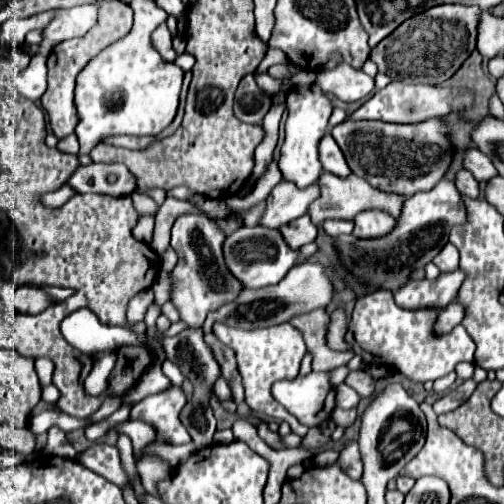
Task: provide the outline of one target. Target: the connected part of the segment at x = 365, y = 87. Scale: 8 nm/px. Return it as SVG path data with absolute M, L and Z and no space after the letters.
M347 63L323 71L317 77L317 83L325 93L331 93L341 101L359 101L367 97L375 87L369 75L365 75L361 69L349 67Z

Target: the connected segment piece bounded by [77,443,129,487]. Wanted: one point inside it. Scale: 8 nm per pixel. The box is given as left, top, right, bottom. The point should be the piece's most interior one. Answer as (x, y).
(104, 459)

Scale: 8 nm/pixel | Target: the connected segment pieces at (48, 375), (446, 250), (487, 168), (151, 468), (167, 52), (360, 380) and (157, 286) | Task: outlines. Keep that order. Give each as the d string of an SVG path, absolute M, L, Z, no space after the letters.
M49 357L35 359L35 369L37 369L37 375L42 387L52 383L54 364Z
M447 243L447 245L439 251L439 255L433 259L433 263L439 267L441 273L455 271L455 269L459 267L459 251L457 251L451 243Z
M467 149L465 151L463 167L469 169L479 183L485 183L485 181L489 181L491 177L497 175L497 171L495 171L493 163L489 161L489 157L485 157L479 149Z
M141 459L137 463L137 473L143 481L143 487L147 493L157 495L157 481L159 479L167 479L169 477L171 467L167 463L157 463L157 459Z
M161 23L161 27L157 27L155 31L155 49L165 61L175 61L175 51L171 47L171 33L165 23Z
M351 371L347 377L345 377L345 383L349 387L353 387L361 397L371 397L373 395L373 377L367 373L367 371Z
M159 271L159 275L157 275L157 279L155 279L155 283L153 283L153 287L151 287L153 291L155 291L155 305L157 307L161 307L167 299L169 299L169 293L171 293L171 279L169 279L169 273L167 271Z

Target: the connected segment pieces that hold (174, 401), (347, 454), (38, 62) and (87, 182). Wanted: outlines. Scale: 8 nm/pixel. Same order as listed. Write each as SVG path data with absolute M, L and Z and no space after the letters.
M171 385L169 389L149 395L133 405L131 419L143 419L157 429L159 439L173 445L191 443L191 436L179 421L179 411L185 406L185 395L181 387Z
M357 443L347 445L347 447L341 451L337 463L339 463L341 471L345 471L351 479L359 479L359 477L361 477L361 471L363 471L363 463L361 463L361 455L359 455Z
M37 53L35 57L31 57L29 67L13 79L13 85L23 97L31 101L39 101L39 97L45 93L47 89L47 65L45 63L47 63L47 57Z
M91 163L79 167L69 185L79 193L105 193L105 195L129 195L135 189L133 173L121 163Z

